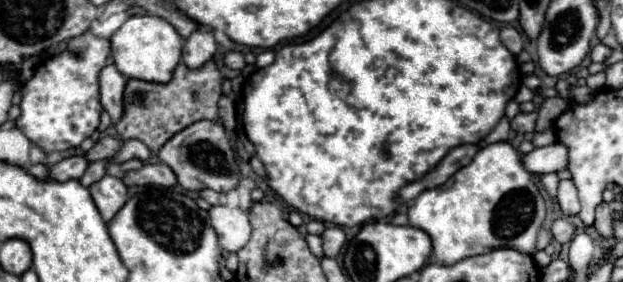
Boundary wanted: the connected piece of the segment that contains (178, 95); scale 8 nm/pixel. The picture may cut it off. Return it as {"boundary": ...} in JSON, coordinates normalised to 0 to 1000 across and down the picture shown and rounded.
{"boundary":[[[335,216],[326,245],[300,245],[294,223],[284,230],[278,280],[268,301],[236,294],[210,280],[201,316],[201,408],[185,443],[194,493],[223,493],[246,543],[252,543],[265,500],[271,500],[281,472],[303,450],[313,429],[335,422],[352,429],[348,415],[348,358],[358,337],[355,323],[355,259],[345,216]]]}

